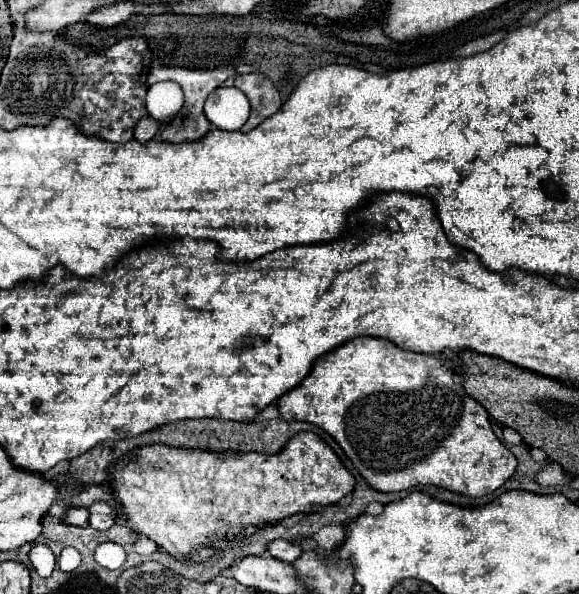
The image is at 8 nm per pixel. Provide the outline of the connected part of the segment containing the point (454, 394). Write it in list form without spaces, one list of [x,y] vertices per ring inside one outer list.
[[[360,336],[324,354],[304,382],[280,396],[278,412],[286,420],[304,420],[328,432],[378,492],[400,492],[432,484],[478,498],[498,490],[516,470],[516,456],[496,438],[486,410],[466,394],[460,376],[456,376],[454,384],[454,372],[444,368],[438,358],[402,350],[380,338]]]

